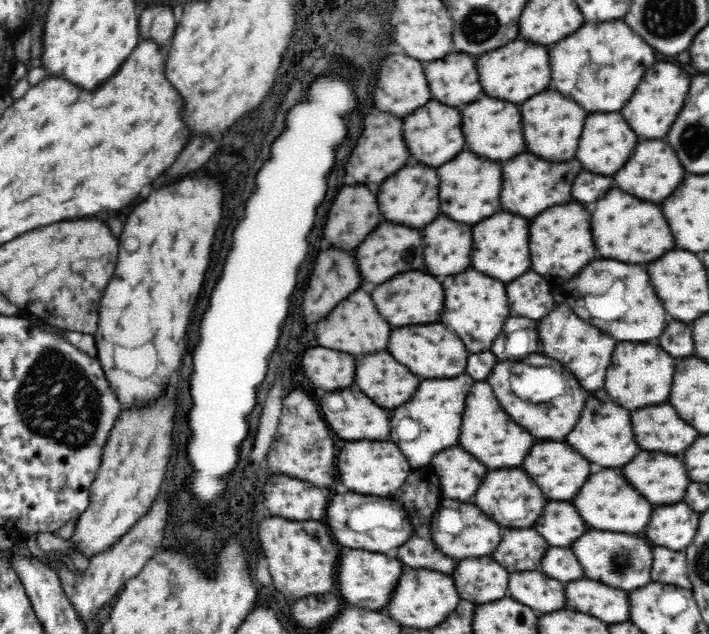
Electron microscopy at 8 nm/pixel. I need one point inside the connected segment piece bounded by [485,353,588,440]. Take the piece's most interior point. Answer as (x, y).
(557, 419)

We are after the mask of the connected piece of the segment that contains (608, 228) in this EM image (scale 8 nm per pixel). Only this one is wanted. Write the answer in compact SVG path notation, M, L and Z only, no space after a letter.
M612 188L596 202L594 208L594 242L598 242L598 254L614 258L618 262L644 264L654 262L662 254L674 248L674 238L662 210L650 202L642 202L618 188Z

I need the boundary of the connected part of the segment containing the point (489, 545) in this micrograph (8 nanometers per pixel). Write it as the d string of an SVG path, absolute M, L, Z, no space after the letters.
M458 504L462 512L464 528L460 534L452 536L432 528L432 540L442 554L450 558L480 558L490 556L502 540L500 526L492 522L484 512L472 504Z

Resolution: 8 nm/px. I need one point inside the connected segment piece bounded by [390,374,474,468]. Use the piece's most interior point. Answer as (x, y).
(437, 408)

